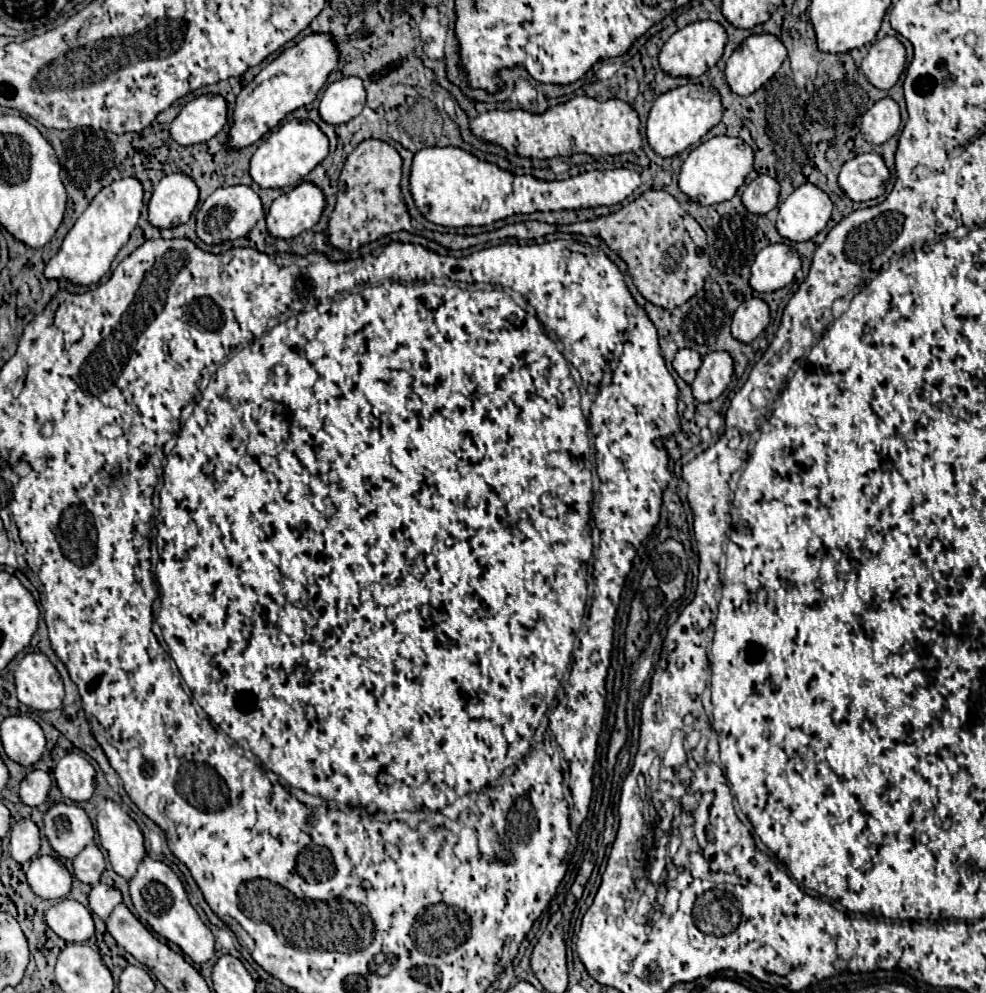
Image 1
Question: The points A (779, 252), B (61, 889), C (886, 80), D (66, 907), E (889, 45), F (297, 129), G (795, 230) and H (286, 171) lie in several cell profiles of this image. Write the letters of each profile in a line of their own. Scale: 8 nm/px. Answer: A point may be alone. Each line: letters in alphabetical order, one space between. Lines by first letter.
A
B
C E
D
F H
G

